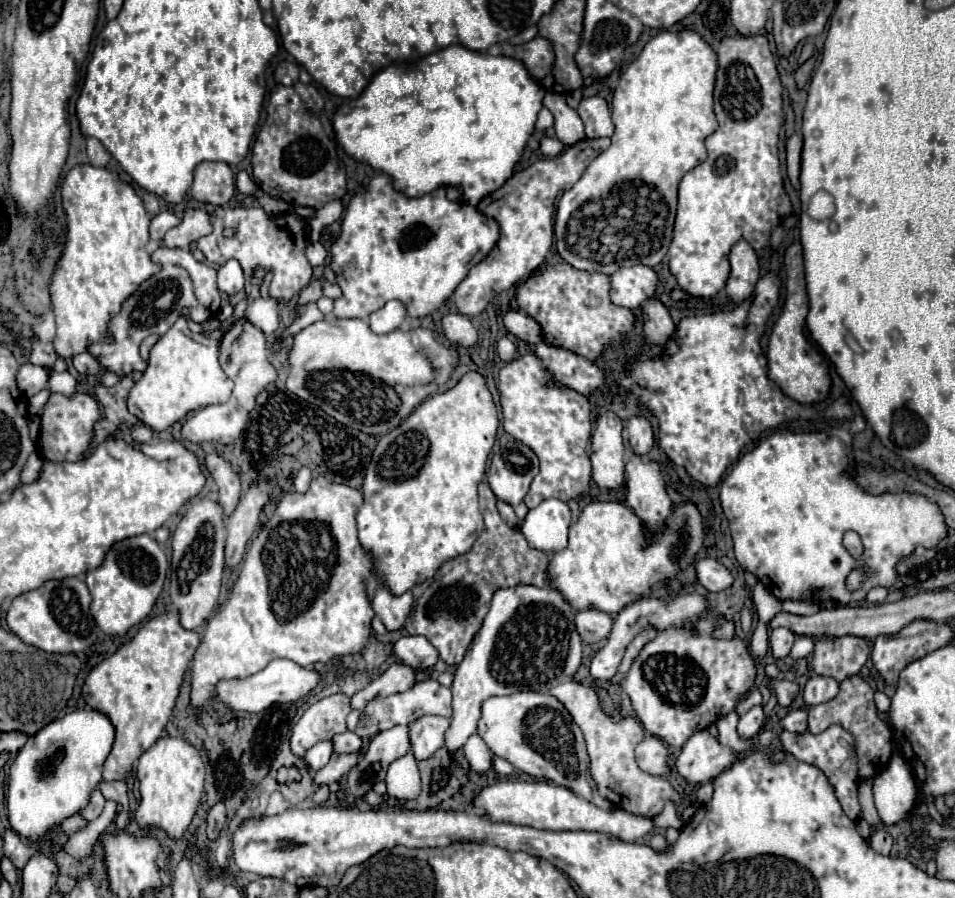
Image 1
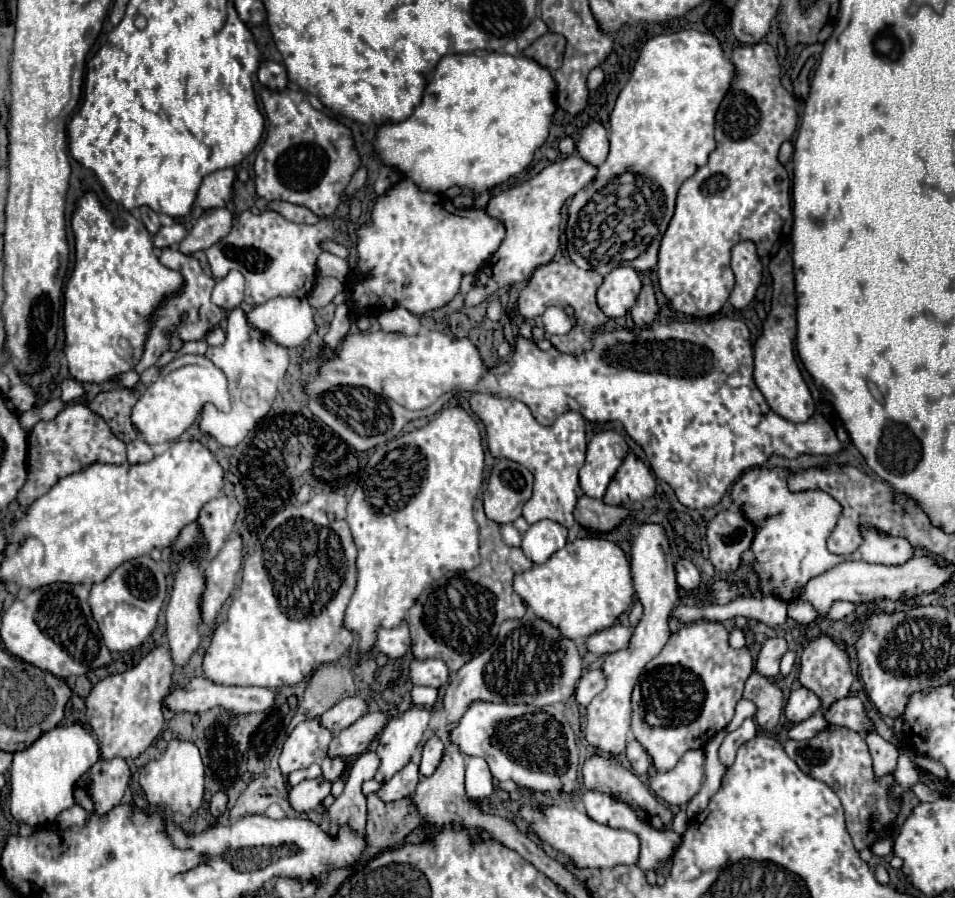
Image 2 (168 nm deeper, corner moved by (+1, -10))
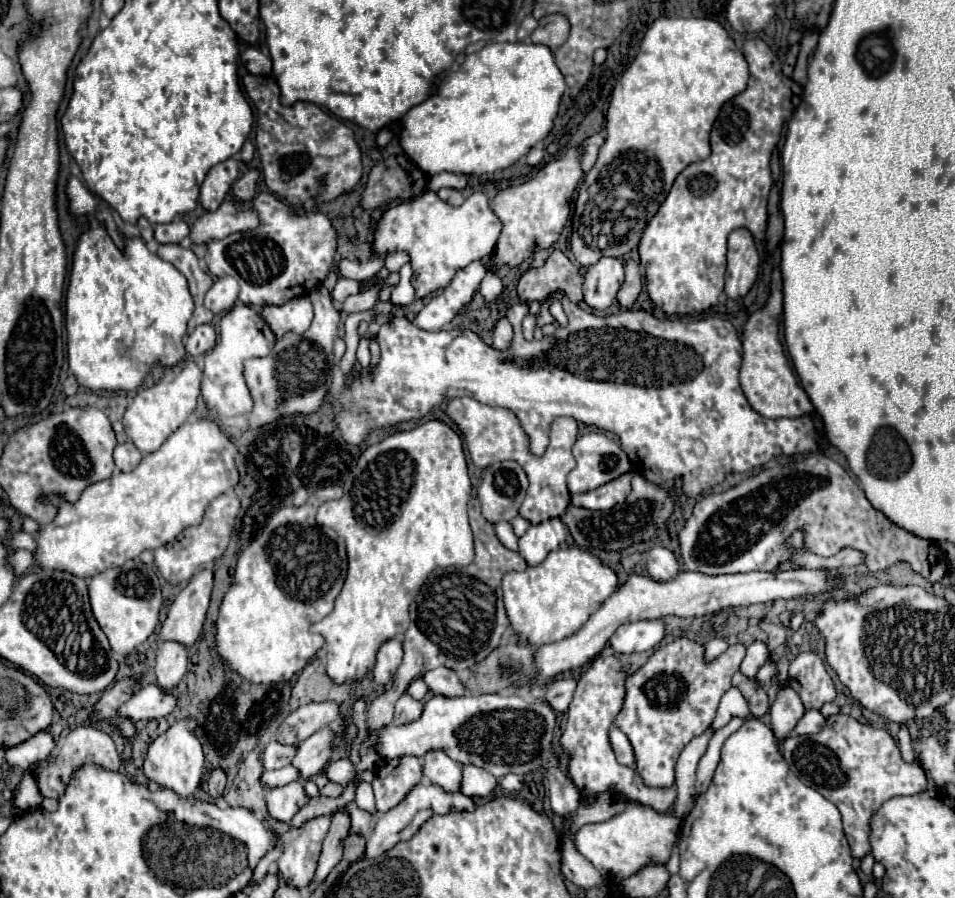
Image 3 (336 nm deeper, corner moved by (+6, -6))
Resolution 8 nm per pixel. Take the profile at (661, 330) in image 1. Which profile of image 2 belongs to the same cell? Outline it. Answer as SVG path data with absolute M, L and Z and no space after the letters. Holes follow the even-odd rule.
M644 286L638 294L636 304L630 308L630 316L636 324L636 328L648 328L658 320L658 304L654 298L654 290L650 286Z

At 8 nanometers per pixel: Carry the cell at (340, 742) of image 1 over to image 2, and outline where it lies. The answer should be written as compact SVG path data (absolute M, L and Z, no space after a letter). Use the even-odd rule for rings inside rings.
M324 758L324 760L320 762L320 766L322 766L322 776L324 776L326 780L336 780L336 778L340 778L342 772L344 772L344 768L346 768L346 764L344 764L342 760L330 760L330 758Z

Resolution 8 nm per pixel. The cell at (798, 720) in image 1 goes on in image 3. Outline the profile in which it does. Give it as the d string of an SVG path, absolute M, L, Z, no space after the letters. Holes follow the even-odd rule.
M809 710L803 714L803 718L797 722L795 732L797 734L817 734L825 726L825 718L819 710Z

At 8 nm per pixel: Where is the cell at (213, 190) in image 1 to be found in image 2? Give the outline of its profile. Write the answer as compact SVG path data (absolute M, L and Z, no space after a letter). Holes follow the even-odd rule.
M224 168L224 170L216 170L216 172L208 174L202 180L202 186L198 190L196 202L204 210L224 208L228 204L228 200L232 198L234 180L236 180L236 172L232 168Z

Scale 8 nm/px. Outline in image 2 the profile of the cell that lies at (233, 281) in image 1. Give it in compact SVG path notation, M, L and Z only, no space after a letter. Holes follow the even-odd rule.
M234 270L216 282L212 292L212 302L230 312L236 306L240 306L242 290L244 290L244 276L238 270Z

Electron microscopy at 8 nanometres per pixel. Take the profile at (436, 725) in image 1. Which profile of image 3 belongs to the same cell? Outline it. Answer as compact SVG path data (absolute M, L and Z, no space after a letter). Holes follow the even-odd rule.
M441 750L427 752L423 756L423 774L429 782L441 786L445 792L459 792L461 790L461 766L445 756Z

